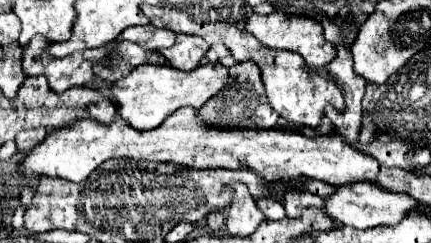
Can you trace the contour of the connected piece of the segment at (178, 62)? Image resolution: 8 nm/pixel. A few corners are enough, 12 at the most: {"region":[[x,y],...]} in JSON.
{"region":[[177,35],[161,55],[175,69],[193,71],[209,45]]}

